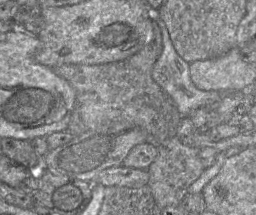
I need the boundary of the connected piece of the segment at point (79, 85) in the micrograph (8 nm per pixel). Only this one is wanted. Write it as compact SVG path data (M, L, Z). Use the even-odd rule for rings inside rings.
M153 19L151 36L133 55L102 64L62 64L52 68L75 90L76 100L67 131L78 136L111 120L127 120L148 134L147 142L159 145L176 135L182 119L174 101L152 78L152 68L162 52L161 28Z

